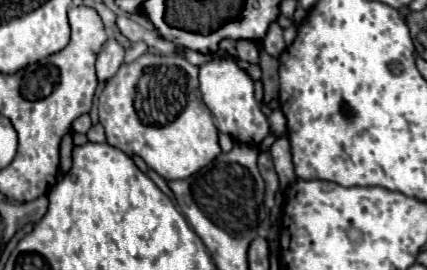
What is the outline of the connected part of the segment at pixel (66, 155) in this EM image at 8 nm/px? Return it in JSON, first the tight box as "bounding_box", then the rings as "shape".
{"bounding_box":[60,135,72,175],"shape":[[[66,135],[62,139],[62,147],[60,147],[60,171],[62,175],[66,175],[72,167],[72,135]]]}

